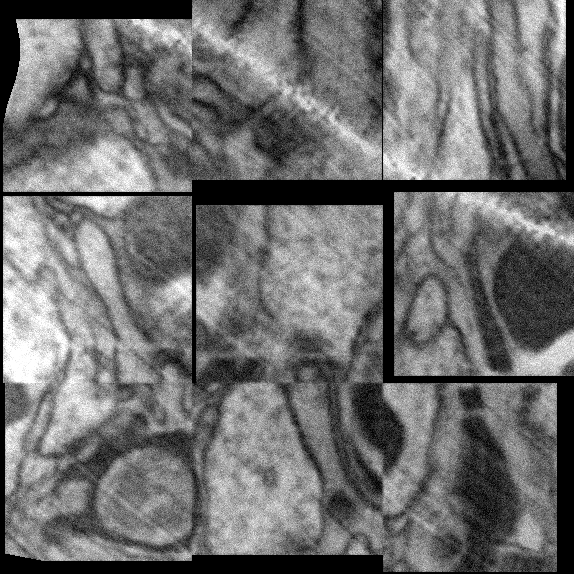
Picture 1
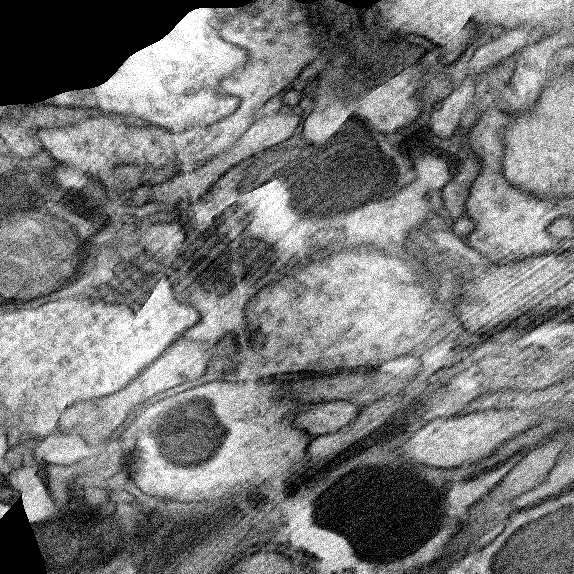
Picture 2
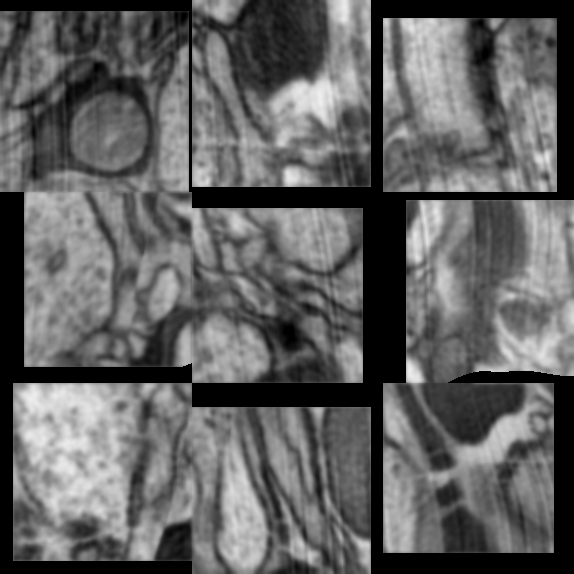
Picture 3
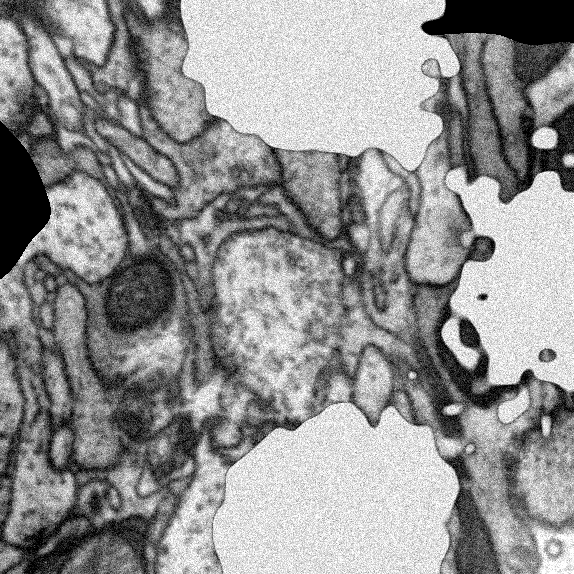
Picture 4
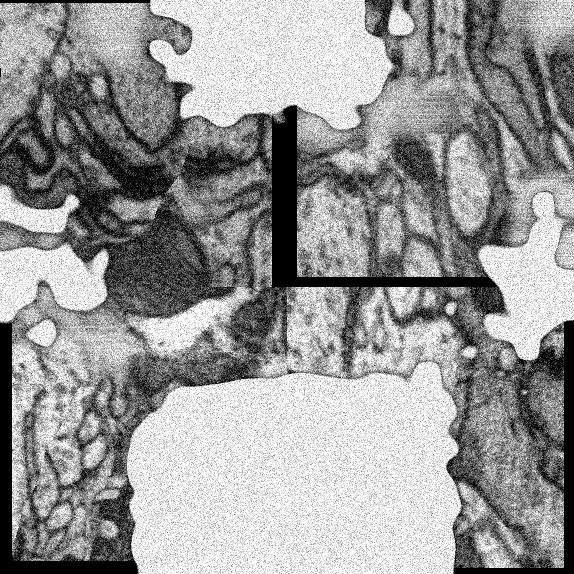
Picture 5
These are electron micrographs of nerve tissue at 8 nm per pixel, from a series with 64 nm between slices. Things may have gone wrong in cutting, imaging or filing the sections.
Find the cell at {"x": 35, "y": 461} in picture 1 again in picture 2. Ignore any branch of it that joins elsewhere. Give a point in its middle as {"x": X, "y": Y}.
{"x": 17, "y": 140}

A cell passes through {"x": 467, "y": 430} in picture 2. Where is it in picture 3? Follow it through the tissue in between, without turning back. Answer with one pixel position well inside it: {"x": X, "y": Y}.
{"x": 243, "y": 537}

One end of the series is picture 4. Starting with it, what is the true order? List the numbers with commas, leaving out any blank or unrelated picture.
4, 1, 3, 2, 5

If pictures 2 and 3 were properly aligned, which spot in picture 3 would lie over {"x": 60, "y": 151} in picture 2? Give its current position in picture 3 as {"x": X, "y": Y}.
{"x": 31, "y": 93}

